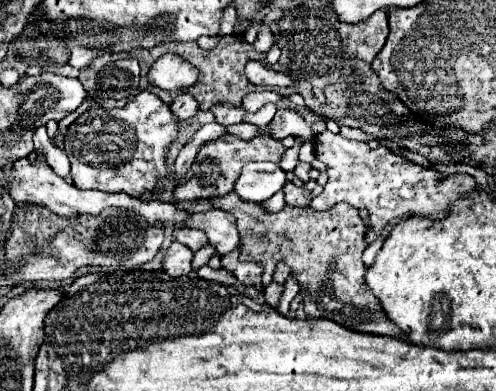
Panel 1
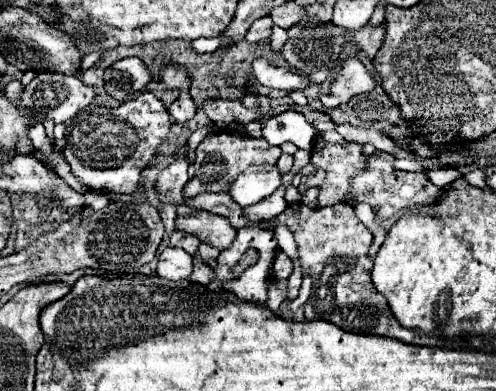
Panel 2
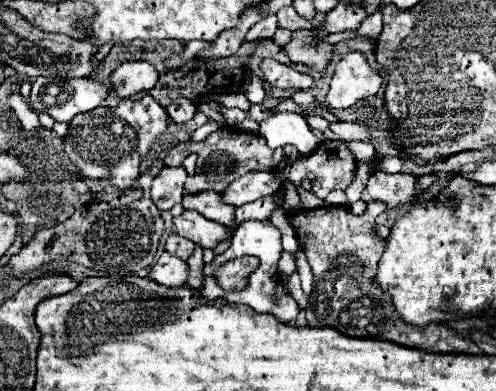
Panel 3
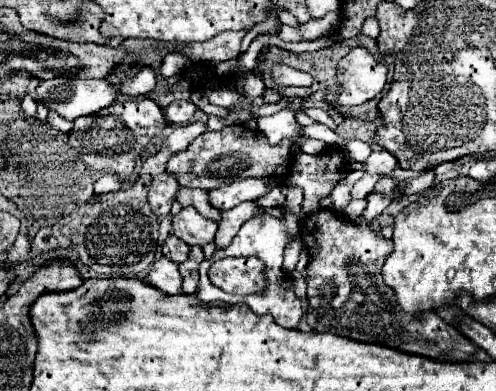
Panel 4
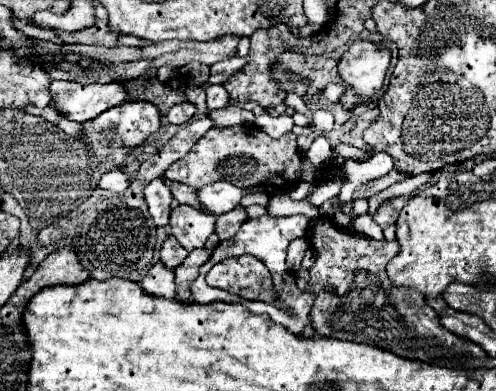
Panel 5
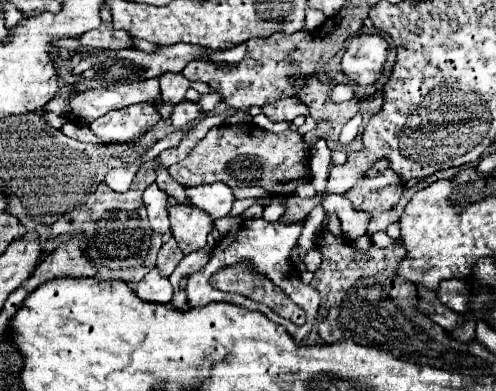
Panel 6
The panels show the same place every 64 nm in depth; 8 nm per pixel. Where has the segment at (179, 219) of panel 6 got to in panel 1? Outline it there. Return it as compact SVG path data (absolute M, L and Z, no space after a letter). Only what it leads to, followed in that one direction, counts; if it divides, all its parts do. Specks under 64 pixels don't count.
M210 210L204 214L194 214L188 220L190 228L200 228L208 234L208 242L216 248L220 256L238 248L238 228L236 218L224 210Z

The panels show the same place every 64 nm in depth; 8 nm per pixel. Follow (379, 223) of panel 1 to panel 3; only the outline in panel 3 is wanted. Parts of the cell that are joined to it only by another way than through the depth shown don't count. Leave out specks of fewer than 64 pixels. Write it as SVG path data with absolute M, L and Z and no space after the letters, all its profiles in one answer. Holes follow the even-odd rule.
M324 140L306 160L294 160L288 180L304 180L306 174L312 174L314 194L318 198L326 198L334 190L346 190L354 182L356 170L358 170L358 162L354 154L348 150L346 142L334 142L334 148L332 148L332 140ZM376 170L370 174L368 184L362 190L362 200L372 202L380 200L386 204L386 210L400 208L404 204L410 204L414 196L418 196L422 190L418 190L418 178L412 174L388 174L382 170Z

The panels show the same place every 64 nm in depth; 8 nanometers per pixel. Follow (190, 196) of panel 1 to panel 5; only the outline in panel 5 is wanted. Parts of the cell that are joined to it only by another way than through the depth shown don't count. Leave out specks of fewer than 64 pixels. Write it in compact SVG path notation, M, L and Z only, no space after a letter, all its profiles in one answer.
M242 124L232 128L210 128L188 152L188 156L170 164L164 176L168 180L182 182L192 188L202 188L218 180L226 180L238 186L268 184L278 188L290 188L296 184L296 172L300 170L300 154L296 136L290 132L278 140L270 138L254 124Z

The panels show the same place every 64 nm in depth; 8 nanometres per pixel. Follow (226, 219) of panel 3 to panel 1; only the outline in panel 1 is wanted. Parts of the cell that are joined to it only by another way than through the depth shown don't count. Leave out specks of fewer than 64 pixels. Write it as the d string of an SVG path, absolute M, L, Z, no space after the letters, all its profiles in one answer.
M236 192L222 198L212 198L212 202L216 208L232 212L236 216L238 230L240 230L240 260L278 258L278 242L274 234L290 234L290 270L298 280L300 290L304 292L304 312L310 318L328 318L350 330L366 332L366 334L402 336L400 328L396 328L384 316L376 296L372 296L372 292L368 292L364 286L366 266L362 264L362 252L368 246L368 242L366 242L366 234L364 234L366 230L364 230L362 218L358 216L356 208L352 208L350 204L338 202L326 212L314 212L312 208L292 208L292 206L284 206L280 212L268 212L262 204L244 204L236 196Z

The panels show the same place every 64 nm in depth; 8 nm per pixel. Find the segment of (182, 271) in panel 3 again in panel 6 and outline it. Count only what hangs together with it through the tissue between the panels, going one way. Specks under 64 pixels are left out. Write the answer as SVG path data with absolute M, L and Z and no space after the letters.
M152 268L140 282L132 284L132 288L136 288L134 292L148 302L162 302L168 304L172 300L172 284L166 276L160 276L158 268Z

